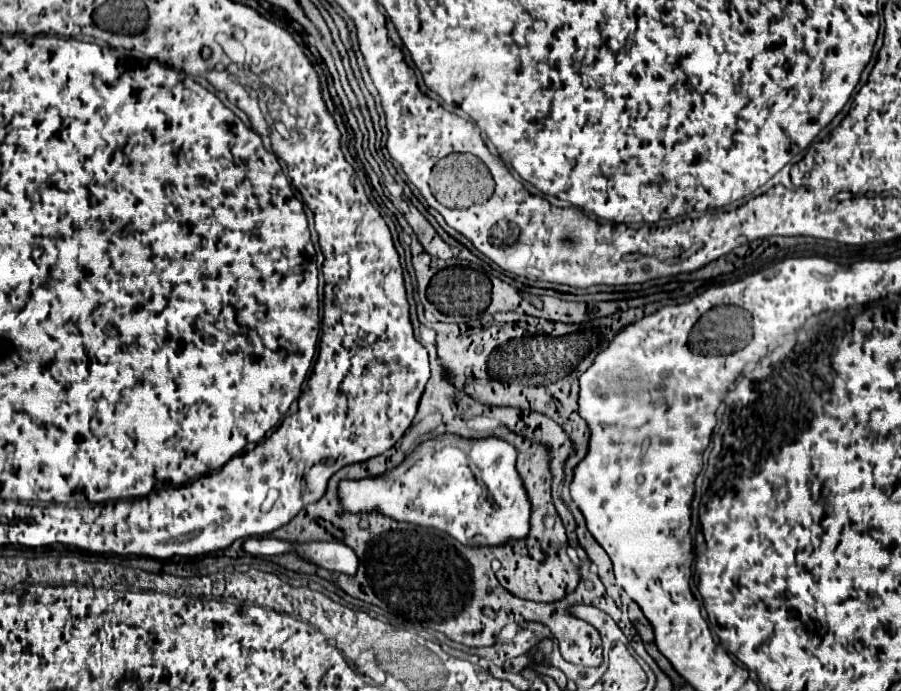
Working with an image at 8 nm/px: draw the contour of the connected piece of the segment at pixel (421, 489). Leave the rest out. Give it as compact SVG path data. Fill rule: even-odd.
M439 434L437 438L421 442L399 466L387 470L381 476L341 480L337 486L337 496L343 510L351 514L383 512L383 516L389 516L397 522L411 522L415 526L447 532L457 542L467 546L503 546L509 540L525 540L529 536L531 504L515 464L517 448L497 436L463 438L457 434Z

